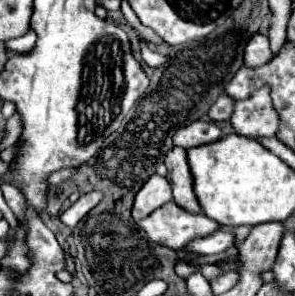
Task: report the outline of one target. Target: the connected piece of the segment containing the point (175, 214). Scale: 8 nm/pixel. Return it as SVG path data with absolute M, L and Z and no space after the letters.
M174 202L164 204L152 216L138 222L138 226L148 234L154 244L166 246L170 250L184 248L192 238L202 238L218 230L218 224L204 214L184 212Z

